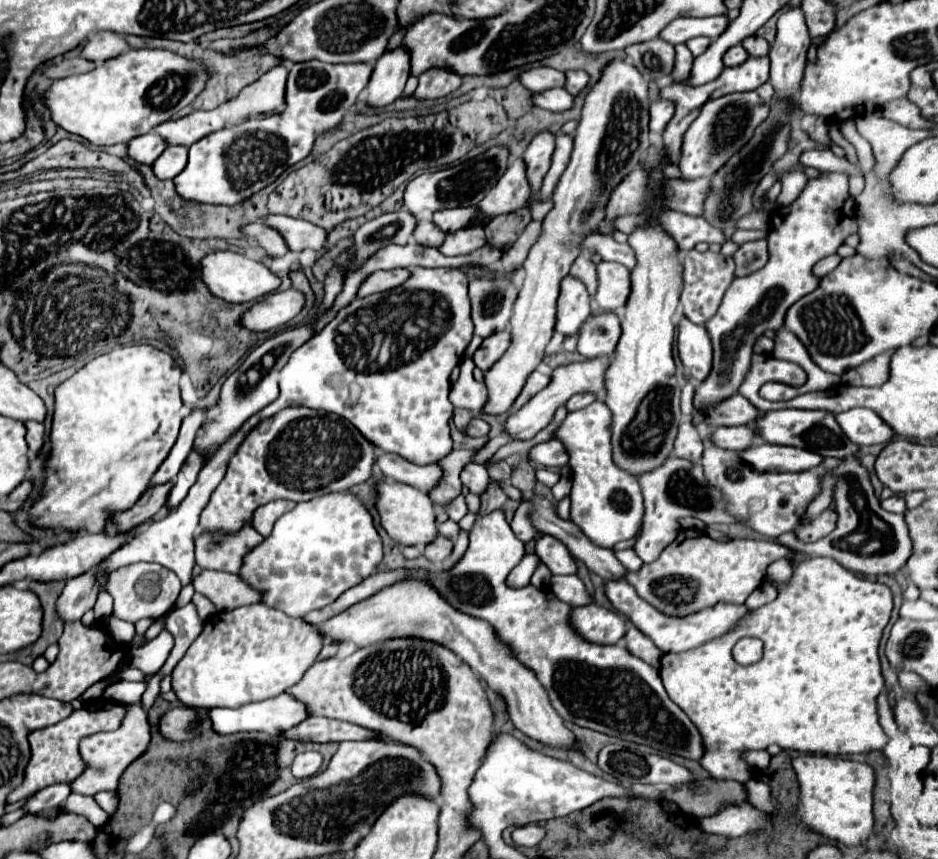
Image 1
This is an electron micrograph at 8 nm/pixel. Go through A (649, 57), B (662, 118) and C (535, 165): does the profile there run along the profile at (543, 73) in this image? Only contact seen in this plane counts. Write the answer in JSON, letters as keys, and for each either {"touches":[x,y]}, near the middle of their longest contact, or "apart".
{"A":"apart","B":"apart","C":"apart"}

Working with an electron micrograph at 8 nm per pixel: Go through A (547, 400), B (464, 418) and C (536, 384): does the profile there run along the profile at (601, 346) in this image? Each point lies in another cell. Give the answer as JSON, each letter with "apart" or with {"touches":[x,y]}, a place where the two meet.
{"A":{"touches":[600,356]},"B":"apart","C":"apart"}

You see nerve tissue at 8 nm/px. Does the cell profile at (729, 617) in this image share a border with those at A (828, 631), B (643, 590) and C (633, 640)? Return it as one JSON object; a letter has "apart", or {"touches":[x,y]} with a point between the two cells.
{"A":{"touches":[708,640]},"B":{"touches":[669,614]},"C":{"touches":[647,636]}}

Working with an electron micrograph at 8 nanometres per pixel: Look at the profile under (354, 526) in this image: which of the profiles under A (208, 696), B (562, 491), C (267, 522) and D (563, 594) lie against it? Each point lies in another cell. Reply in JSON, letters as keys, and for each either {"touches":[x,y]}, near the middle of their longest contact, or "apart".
{"A":{"touches":[281,610]},"B":"apart","C":{"touches":[279,518]},"D":"apart"}

